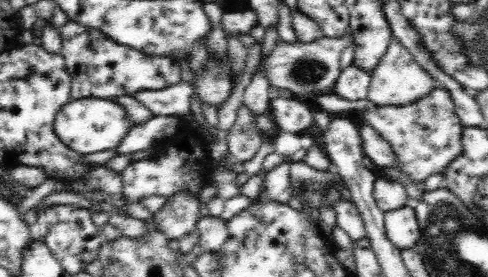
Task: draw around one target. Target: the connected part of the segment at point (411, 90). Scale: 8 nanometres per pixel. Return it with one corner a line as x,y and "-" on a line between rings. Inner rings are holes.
392,38
392,42
388,44
388,52
384,54
384,58
380,60
380,66
374,74
374,84
370,86
370,92
368,92
368,98
372,108
376,106
410,106
412,102
428,96
432,90
436,88
436,82
434,78
430,78
422,68
420,64
412,58
410,50
398,40
398,38

